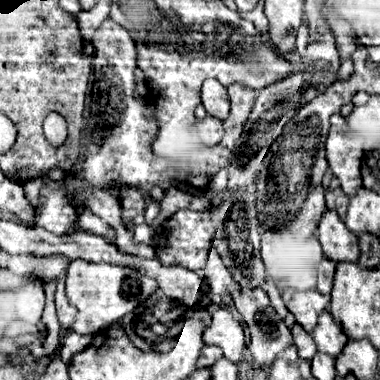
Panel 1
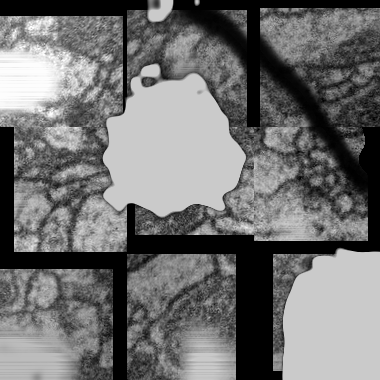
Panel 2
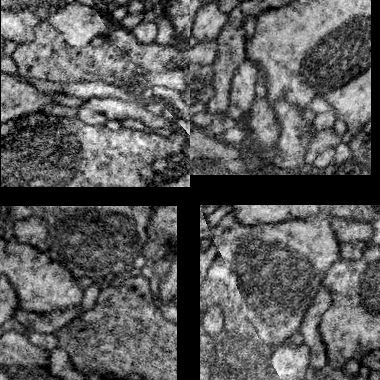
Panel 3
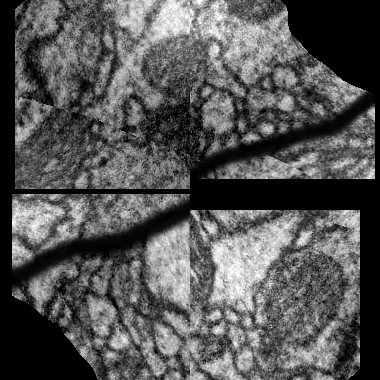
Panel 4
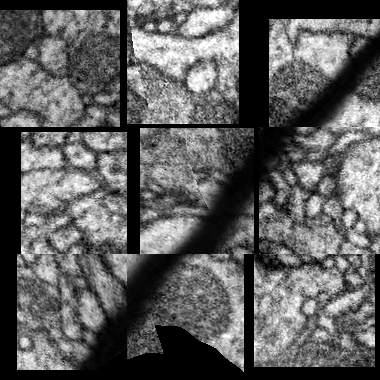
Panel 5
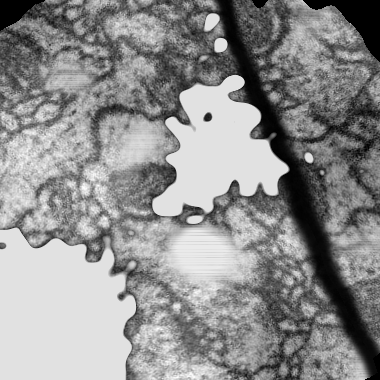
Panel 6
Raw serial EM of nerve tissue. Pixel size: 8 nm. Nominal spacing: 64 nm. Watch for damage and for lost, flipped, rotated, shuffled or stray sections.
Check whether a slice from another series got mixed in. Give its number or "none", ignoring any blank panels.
1

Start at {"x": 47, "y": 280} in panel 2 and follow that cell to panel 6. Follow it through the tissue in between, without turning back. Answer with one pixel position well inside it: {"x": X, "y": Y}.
{"x": 48, "y": 112}

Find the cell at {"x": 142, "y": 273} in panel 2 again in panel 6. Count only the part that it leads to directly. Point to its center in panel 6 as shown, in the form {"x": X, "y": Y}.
{"x": 157, "y": 246}

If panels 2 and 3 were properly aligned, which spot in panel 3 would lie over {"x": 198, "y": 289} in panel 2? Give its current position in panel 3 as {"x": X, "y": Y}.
{"x": 15, "y": 120}

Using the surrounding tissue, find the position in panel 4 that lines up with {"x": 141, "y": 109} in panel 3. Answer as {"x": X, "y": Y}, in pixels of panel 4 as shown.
{"x": 348, "y": 146}

